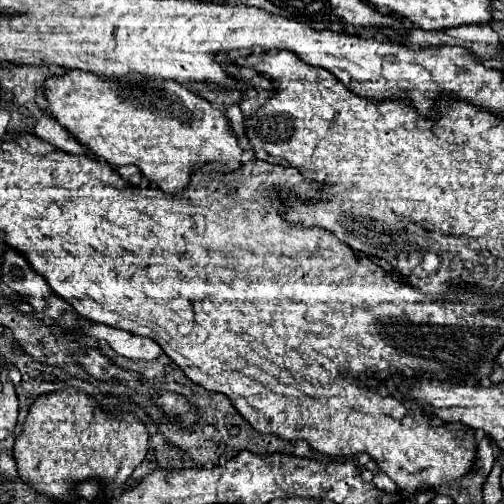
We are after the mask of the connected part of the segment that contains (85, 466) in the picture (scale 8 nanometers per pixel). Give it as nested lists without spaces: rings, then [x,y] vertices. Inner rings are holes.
[[[74,387],[40,395],[30,405],[22,433],[14,441],[18,475],[56,501],[76,497],[74,483],[90,477],[104,483],[108,497],[118,493],[146,453],[148,431],[140,419],[132,413],[106,413],[86,391]]]

